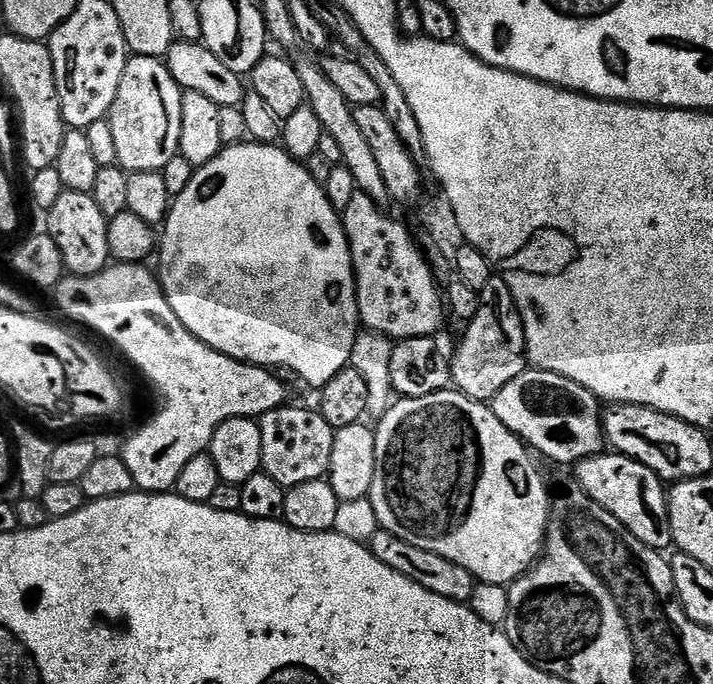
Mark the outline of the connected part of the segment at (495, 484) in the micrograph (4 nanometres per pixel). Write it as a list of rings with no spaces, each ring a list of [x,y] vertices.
[[[445,390],[426,394],[422,398],[409,396],[397,399],[388,411],[379,417],[380,425],[375,425],[376,434],[376,469],[370,499],[374,512],[378,514],[381,528],[390,530],[390,534],[398,534],[402,542],[410,542],[410,546],[419,546],[421,550],[430,550],[430,554],[442,554],[450,562],[462,566],[462,570],[470,570],[481,584],[511,585],[512,581],[523,576],[533,564],[541,559],[546,548],[550,531],[550,517],[553,501],[548,500],[548,484],[536,465],[537,457],[533,455],[527,444],[518,439],[509,428],[493,414],[487,403],[471,400],[455,390]]]

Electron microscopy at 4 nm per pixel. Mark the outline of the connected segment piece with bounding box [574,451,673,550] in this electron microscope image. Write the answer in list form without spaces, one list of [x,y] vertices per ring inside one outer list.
[[[614,451],[581,460],[575,465],[574,472],[580,483],[579,491],[598,502],[598,506],[610,510],[610,514],[614,514],[614,518],[618,518],[618,522],[622,522],[622,526],[626,526],[626,530],[638,538],[638,542],[657,550],[673,547],[668,492],[665,481],[657,472],[642,466],[642,462]]]

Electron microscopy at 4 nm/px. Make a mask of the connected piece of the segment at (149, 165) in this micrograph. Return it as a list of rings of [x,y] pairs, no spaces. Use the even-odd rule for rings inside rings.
[[[129,55],[126,74],[122,74],[122,86],[118,86],[118,98],[114,98],[110,113],[116,164],[125,172],[163,172],[166,162],[180,155],[184,93],[161,57]]]

